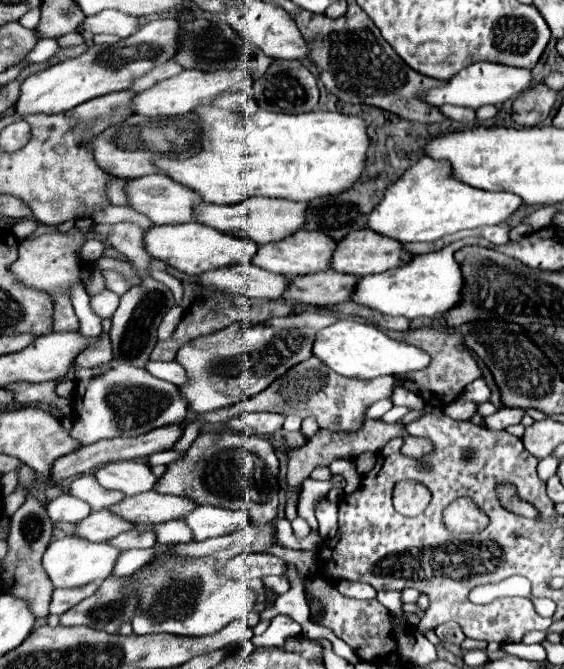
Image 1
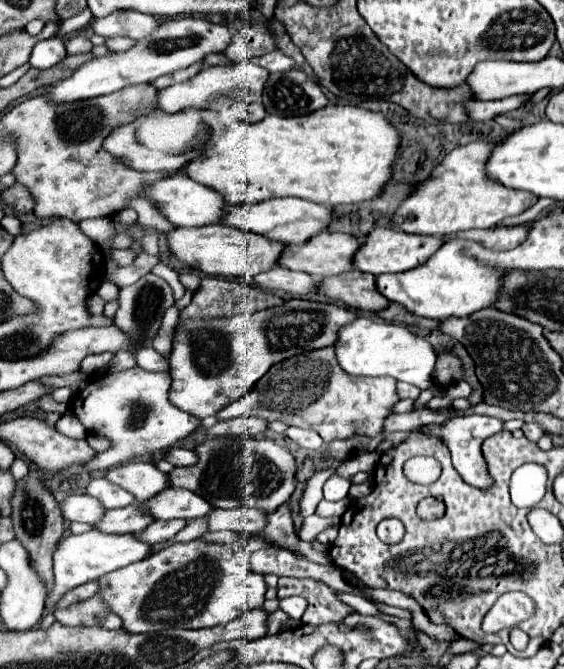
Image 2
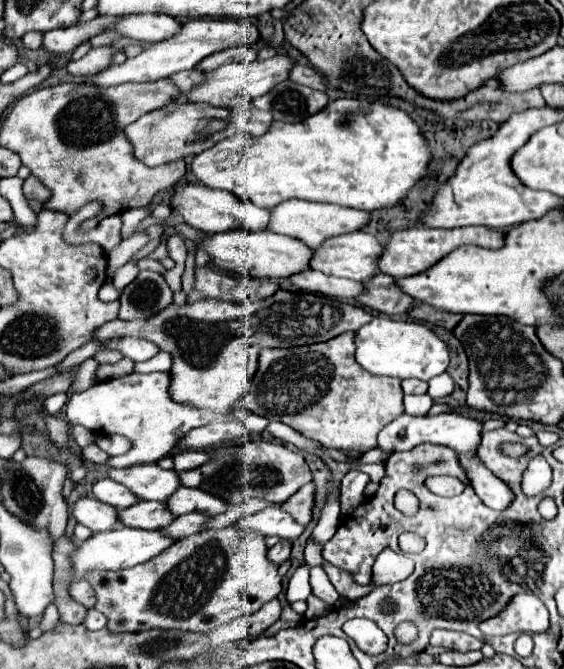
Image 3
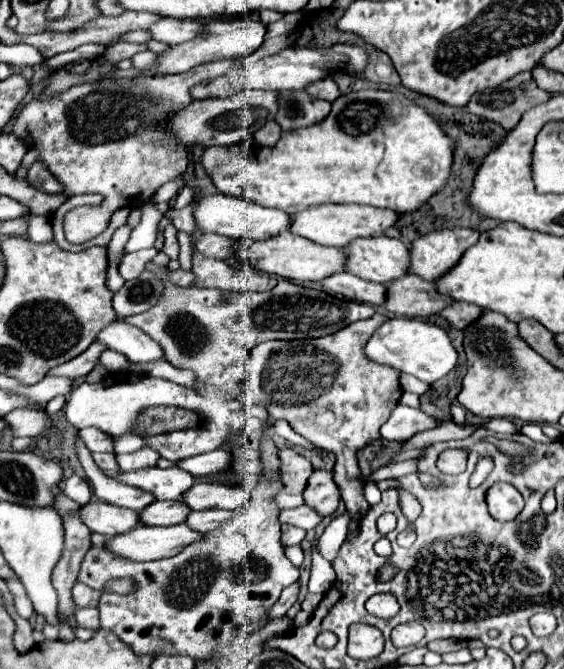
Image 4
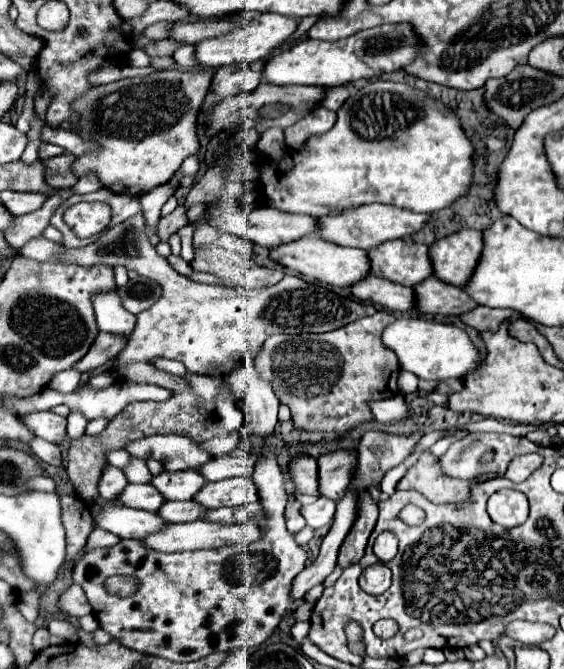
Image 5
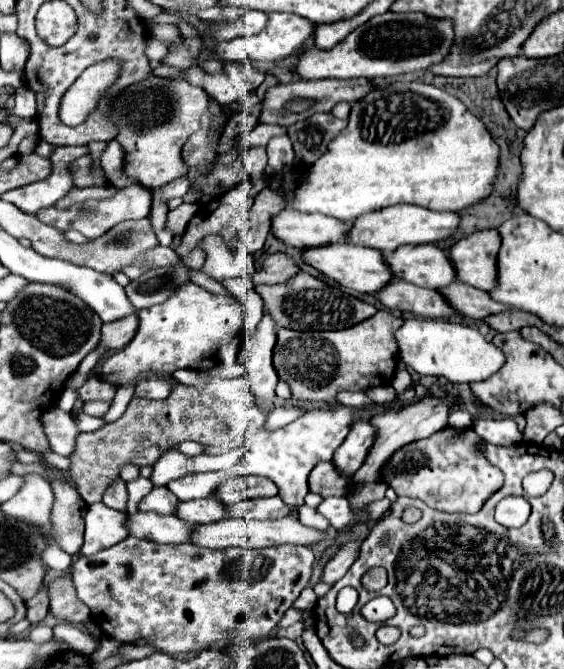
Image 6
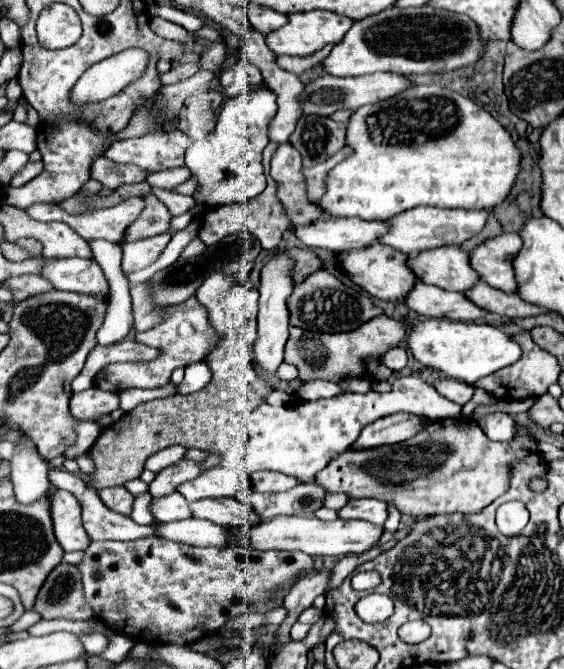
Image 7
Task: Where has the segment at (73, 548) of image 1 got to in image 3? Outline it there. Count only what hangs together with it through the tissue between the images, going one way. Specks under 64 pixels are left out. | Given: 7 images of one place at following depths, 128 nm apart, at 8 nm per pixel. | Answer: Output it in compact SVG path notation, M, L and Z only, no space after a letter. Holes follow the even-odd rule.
M116 528L112 532L100 532L88 538L86 542L78 544L78 548L72 552L72 568L74 568L74 578L82 578L88 568L106 568L106 570L120 570L120 568L130 568L140 562L148 562L150 558L158 556L166 548L170 548L176 540L170 536L164 536L160 530L140 530L140 528ZM50 604L44 612L42 622L40 622L40 630L42 632L52 632L58 624L60 624L60 616L58 616L58 610L56 610L56 604Z

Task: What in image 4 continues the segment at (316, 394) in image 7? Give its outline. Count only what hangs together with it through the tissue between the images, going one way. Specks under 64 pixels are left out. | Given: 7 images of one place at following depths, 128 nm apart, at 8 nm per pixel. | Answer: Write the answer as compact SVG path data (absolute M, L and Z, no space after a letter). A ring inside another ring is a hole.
M398 404L392 410L392 416L380 428L380 434L382 434L382 438L386 438L390 442L394 442L394 440L396 442L406 442L414 434L418 434L422 430L428 430L428 428L434 428L438 422L440 422L438 418L432 418L418 408Z

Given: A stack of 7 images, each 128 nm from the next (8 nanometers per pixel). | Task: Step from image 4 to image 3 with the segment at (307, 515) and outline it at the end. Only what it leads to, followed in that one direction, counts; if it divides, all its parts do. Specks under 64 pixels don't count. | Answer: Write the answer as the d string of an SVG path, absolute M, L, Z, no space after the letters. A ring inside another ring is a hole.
M266 508L254 516L246 516L238 520L240 528L256 528L264 536L280 536L294 540L298 538L306 526L298 524L288 512L282 508Z

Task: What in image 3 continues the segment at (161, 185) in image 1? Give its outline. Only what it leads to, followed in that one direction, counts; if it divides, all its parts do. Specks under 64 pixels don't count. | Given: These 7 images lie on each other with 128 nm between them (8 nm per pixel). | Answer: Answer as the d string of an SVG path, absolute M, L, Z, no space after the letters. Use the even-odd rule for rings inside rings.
M184 184L178 186L174 192L174 202L172 208L178 210L184 216L184 222L190 224L192 228L198 228L206 234L216 234L216 232L228 232L228 230L250 230L250 232L260 232L266 230L270 222L270 210L254 206L250 200L240 200L238 196L232 196L222 190L212 190L202 184Z

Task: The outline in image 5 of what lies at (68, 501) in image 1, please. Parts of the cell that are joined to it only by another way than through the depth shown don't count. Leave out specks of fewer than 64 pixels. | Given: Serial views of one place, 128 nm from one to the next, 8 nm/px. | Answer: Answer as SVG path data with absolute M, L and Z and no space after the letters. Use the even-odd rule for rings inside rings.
M120 504L102 508L102 512L96 516L96 522L120 538L138 538L138 540L156 534L168 526L168 522L156 512L134 510Z

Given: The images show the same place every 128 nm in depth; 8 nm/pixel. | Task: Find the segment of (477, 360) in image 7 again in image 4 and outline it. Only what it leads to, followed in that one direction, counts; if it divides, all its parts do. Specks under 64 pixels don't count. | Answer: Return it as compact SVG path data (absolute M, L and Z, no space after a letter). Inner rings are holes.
M394 316L386 320L374 332L372 340L366 344L366 356L376 360L378 364L388 364L400 372L412 374L426 384L434 384L448 372L452 372L458 364L458 350L452 346L452 338L446 330L424 320L404 316Z

